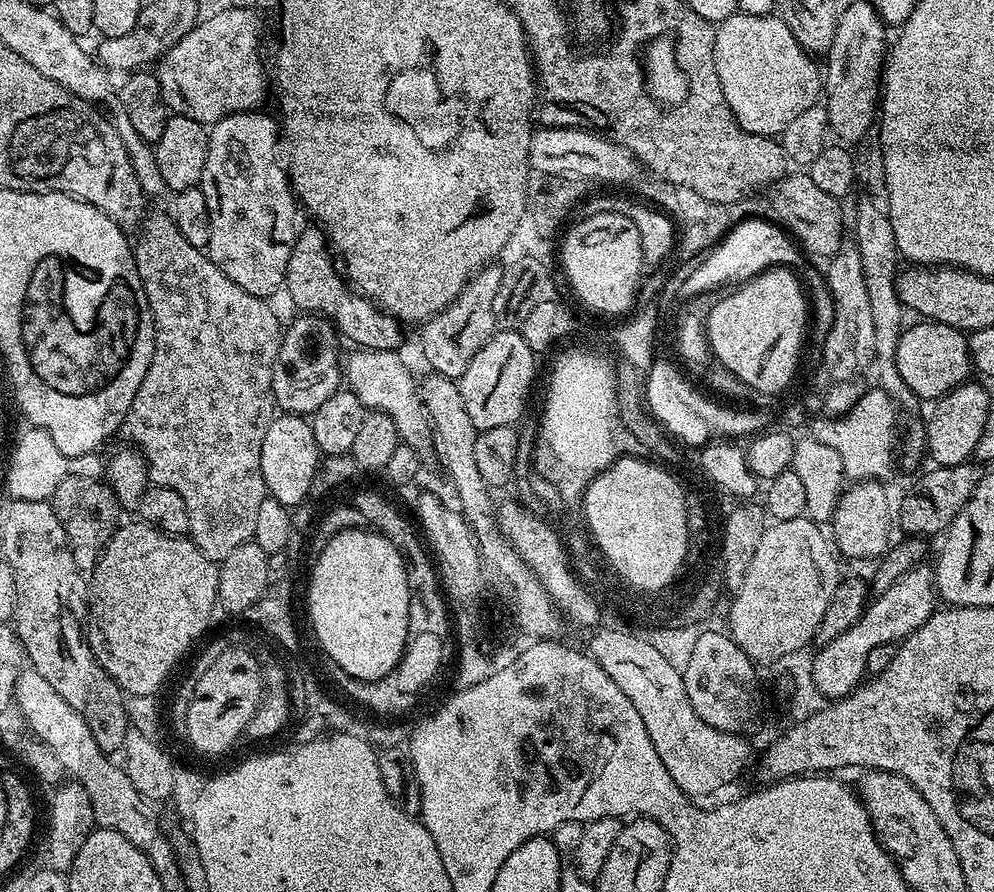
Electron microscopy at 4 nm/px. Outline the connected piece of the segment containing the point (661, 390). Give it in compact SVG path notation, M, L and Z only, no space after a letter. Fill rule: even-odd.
M660 358L655 359L651 367L646 372L644 380L644 402L649 412L658 424L677 441L682 440L684 445L690 448L700 448L709 443L712 431L716 436L724 438L740 438L736 436L744 436L750 438L758 433L765 431L771 427L774 418L768 414L765 414L761 408L743 408L740 406L733 406L724 402L718 404L713 397L704 396L692 383L694 383L681 368L673 368L674 364L670 360L661 361Z

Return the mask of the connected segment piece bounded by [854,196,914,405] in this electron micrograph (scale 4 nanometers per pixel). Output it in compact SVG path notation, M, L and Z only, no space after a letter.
M870 197L859 198L855 204L857 206L857 224L854 239L861 252L862 274L865 275L867 297L870 298L870 314L867 319L874 322L876 355L870 372L876 375L875 387L881 388L886 395L891 396L901 405L913 403L913 394L906 386L906 382L902 382L902 374L898 374L898 366L896 365L896 351L898 350L900 335L905 328L913 323L914 316L900 300L900 295L896 289L898 253L894 230L888 221L887 211L881 205L879 208Z

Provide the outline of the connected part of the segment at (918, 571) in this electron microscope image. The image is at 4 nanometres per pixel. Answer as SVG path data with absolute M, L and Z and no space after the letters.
M920 563L902 574L885 593L877 595L865 607L864 613L853 622L850 630L838 634L838 638L823 645L819 649L820 653L817 651L813 655L813 682L821 697L829 701L840 700L860 687L868 672L866 658L870 656L870 650L903 642L914 630L918 630L918 626L929 620L937 608L936 574L927 563Z

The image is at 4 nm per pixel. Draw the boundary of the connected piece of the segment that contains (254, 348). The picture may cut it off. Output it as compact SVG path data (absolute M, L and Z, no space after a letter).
M167 211L152 212L145 215L139 229L140 237L134 240L134 255L138 278L142 282L142 290L146 294L146 302L150 306L150 314L156 331L154 354L150 358L150 366L146 370L146 378L142 378L142 386L138 386L138 394L134 394L134 402L130 402L128 413L124 415L122 436L133 449L143 456L148 469L148 479L157 488L178 490L182 494L182 502L186 502L186 511L190 514L188 536L206 554L206 558L218 561L226 557L230 550L249 543L254 537L254 526L258 523L258 506L266 499L266 489L262 478L262 438L266 438L266 430L270 430L270 422L277 415L274 394L271 392L271 376L274 374L275 359L278 358L282 323L276 317L269 301L262 296L255 296L242 286L230 282L218 266L214 266L207 251L190 246L186 238L182 238L182 230L172 221Z

